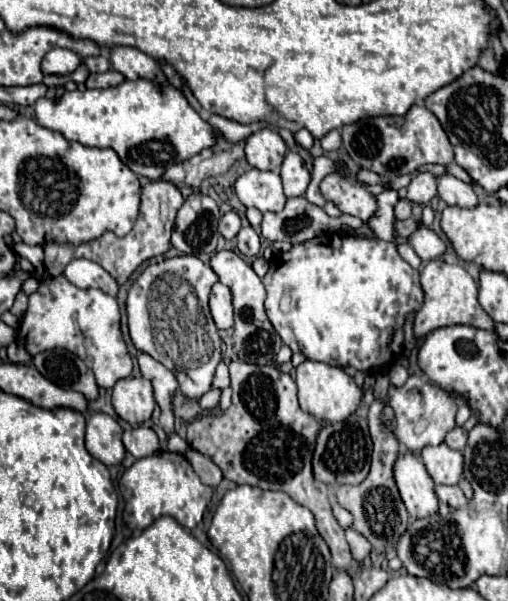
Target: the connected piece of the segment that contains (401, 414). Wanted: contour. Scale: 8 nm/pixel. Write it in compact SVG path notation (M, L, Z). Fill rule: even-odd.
M409 376L403 386L389 386L389 404L395 410L395 438L411 454L419 454L423 446L437 446L455 426L455 396L419 376Z

